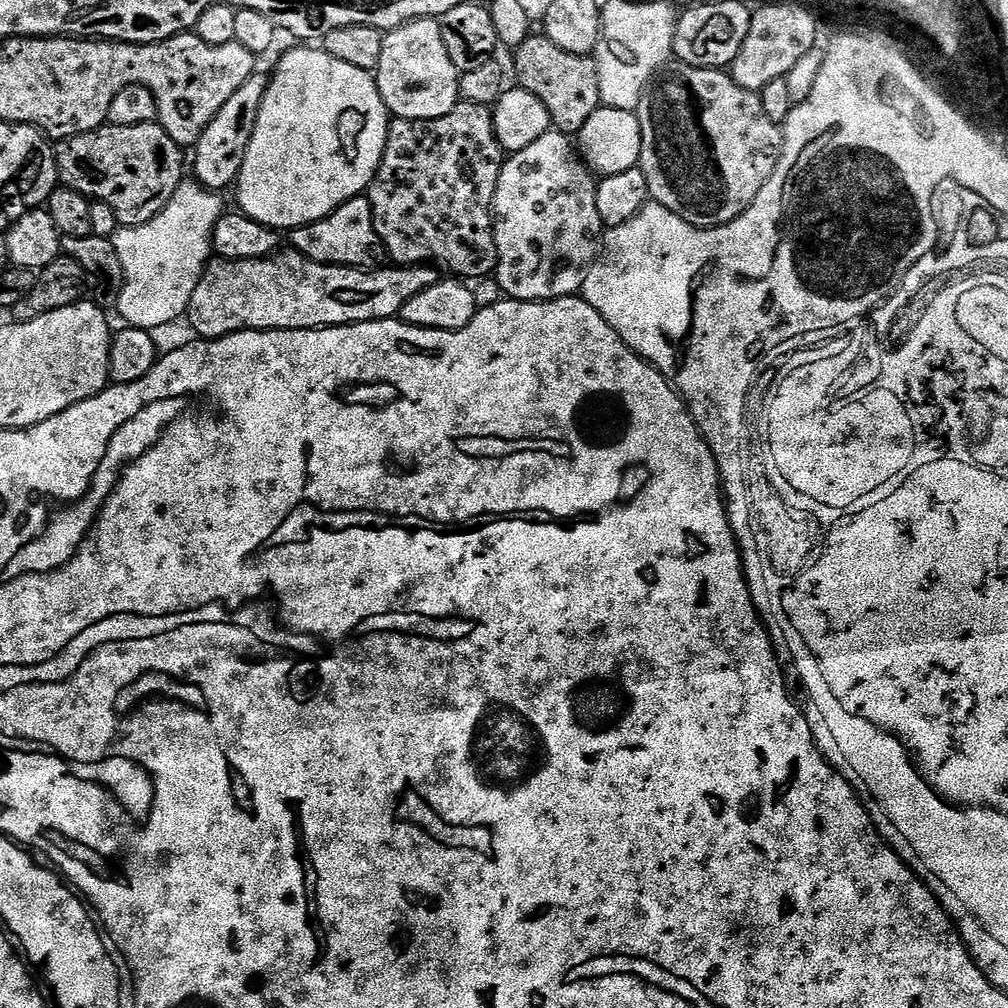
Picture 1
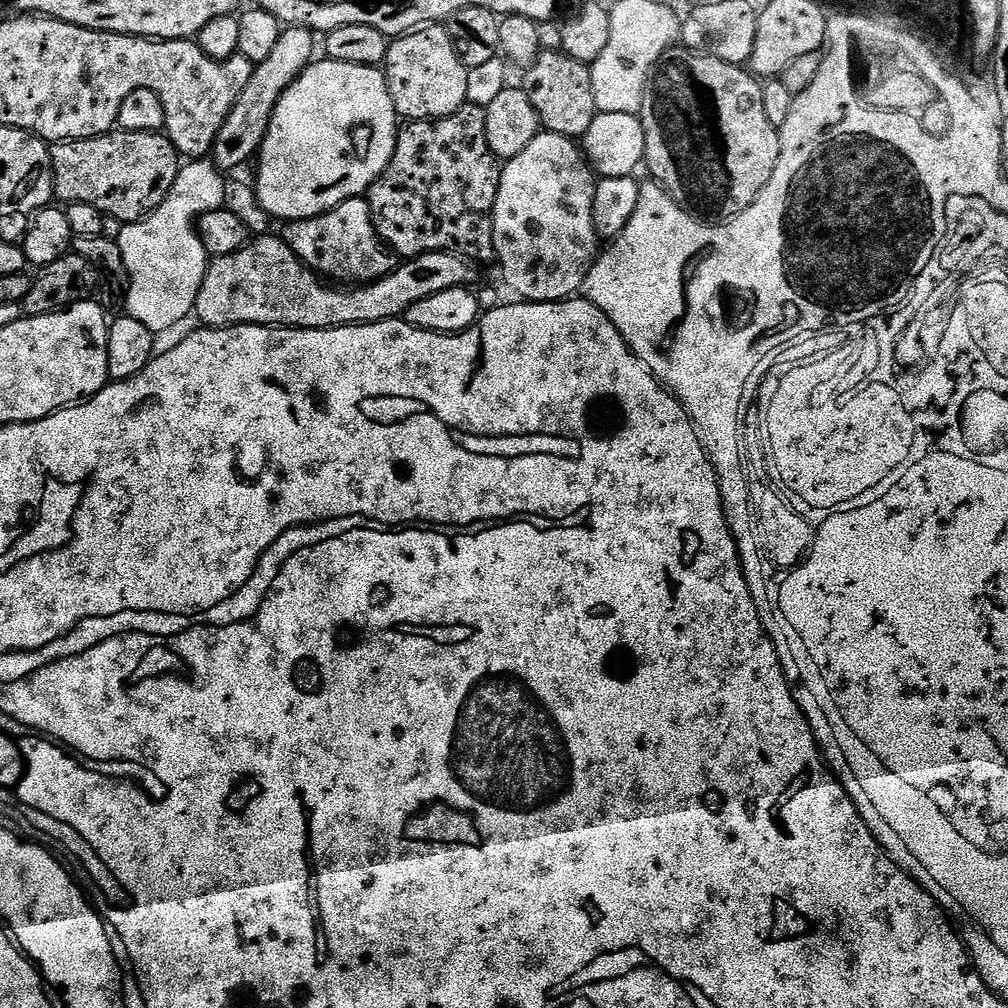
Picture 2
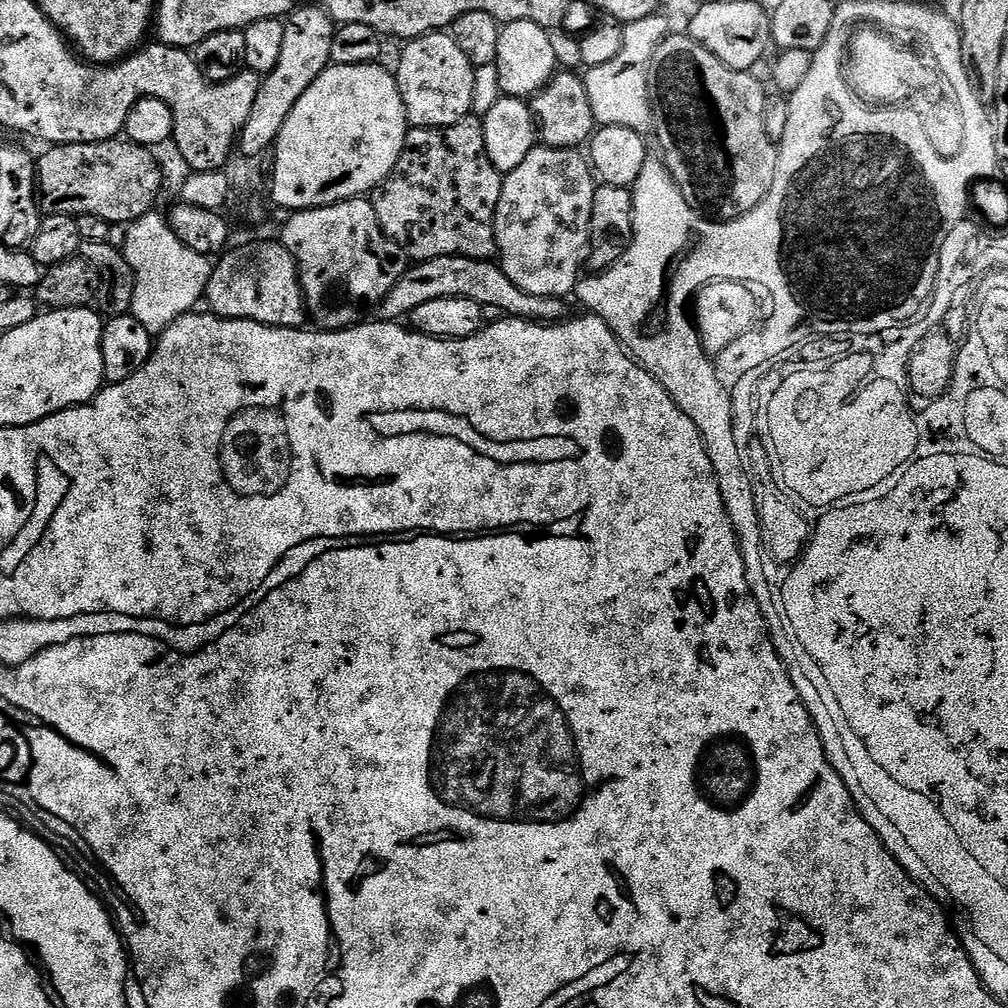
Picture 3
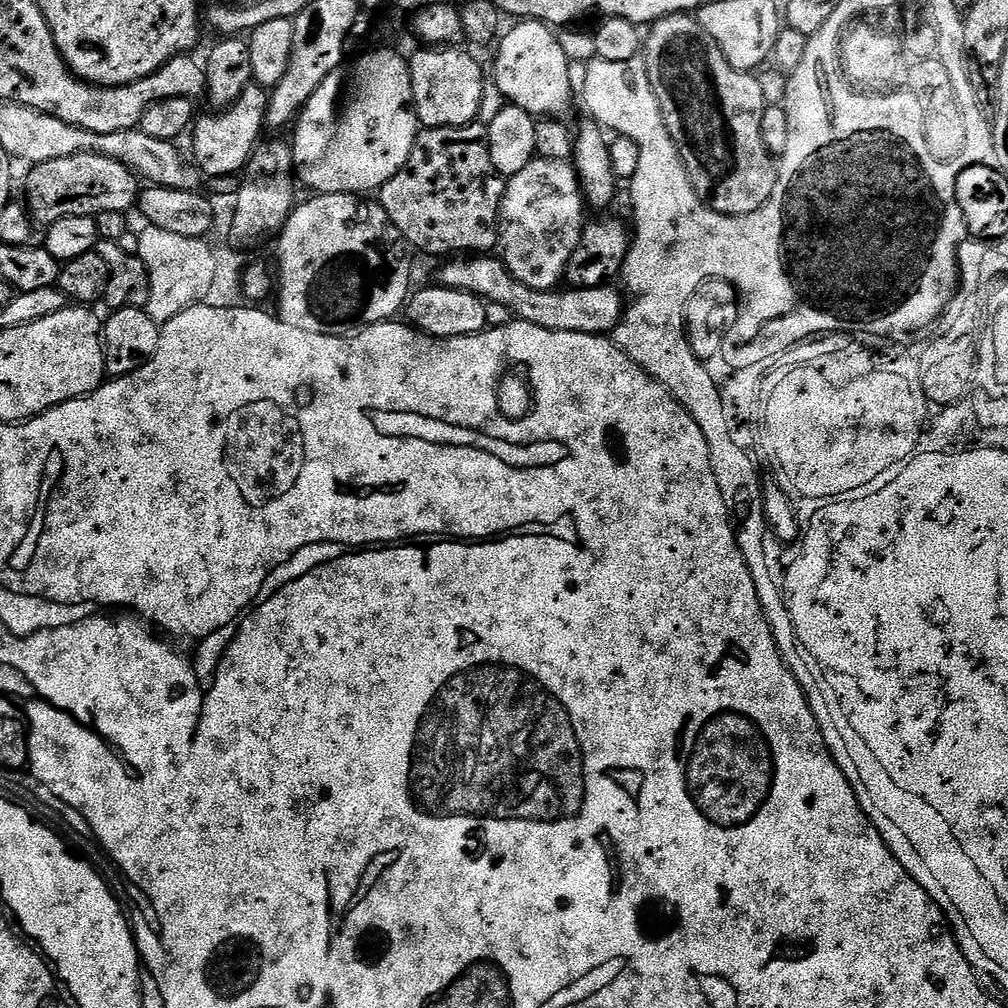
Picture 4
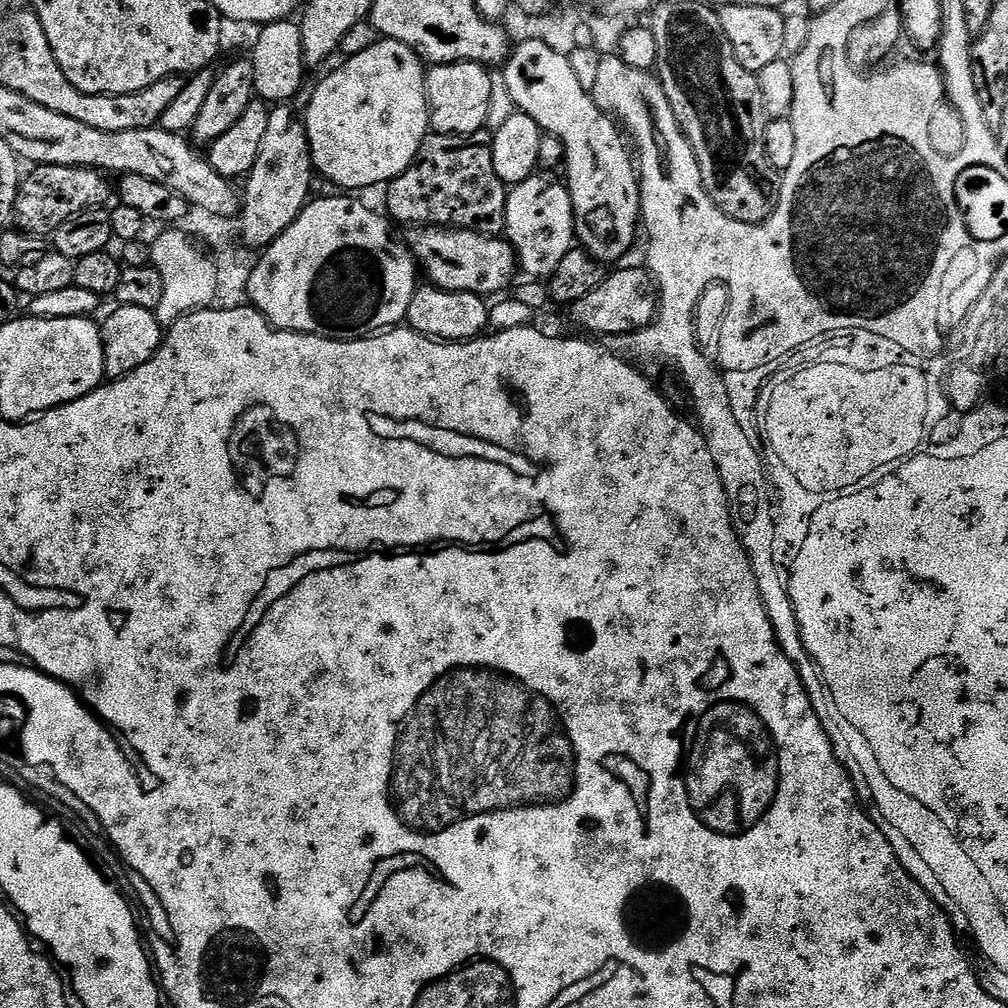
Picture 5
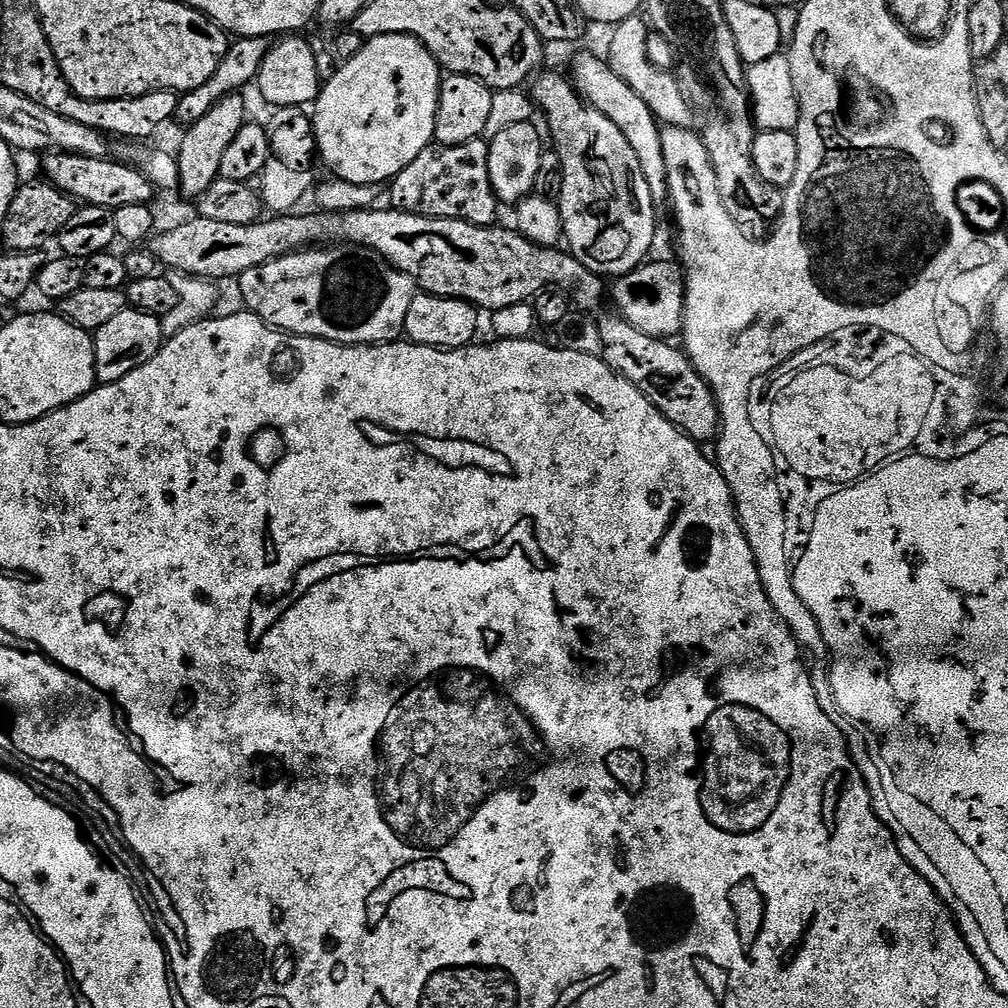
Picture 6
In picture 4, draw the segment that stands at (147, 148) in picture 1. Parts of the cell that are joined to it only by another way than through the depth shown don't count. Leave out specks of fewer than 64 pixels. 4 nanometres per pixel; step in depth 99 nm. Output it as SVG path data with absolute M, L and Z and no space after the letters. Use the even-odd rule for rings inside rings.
M79 152L70 158L54 158L54 162L33 164L27 171L28 181L24 184L23 199L33 221L41 226L71 216L97 217L104 212L131 213L131 208L133 211L137 207L142 191L136 173L125 164L93 152Z

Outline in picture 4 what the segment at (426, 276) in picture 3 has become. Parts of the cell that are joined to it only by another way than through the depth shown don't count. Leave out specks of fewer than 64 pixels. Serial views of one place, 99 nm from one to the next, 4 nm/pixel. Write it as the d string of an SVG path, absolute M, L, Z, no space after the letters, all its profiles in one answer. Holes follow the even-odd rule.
M476 254L471 258L452 258L440 268L439 287L466 290L479 296L489 305L497 304L505 308L517 320L525 320L534 326L542 326L542 330L555 332L577 332L578 334L594 334L603 336L611 333L624 315L626 307L625 297L621 289L601 286L598 288L565 287L565 292L553 290L539 292L522 282L518 282L508 273L508 267L503 259L492 254ZM449 263L449 264L448 264ZM620 291L620 292L619 292ZM621 296L621 297L620 297Z

